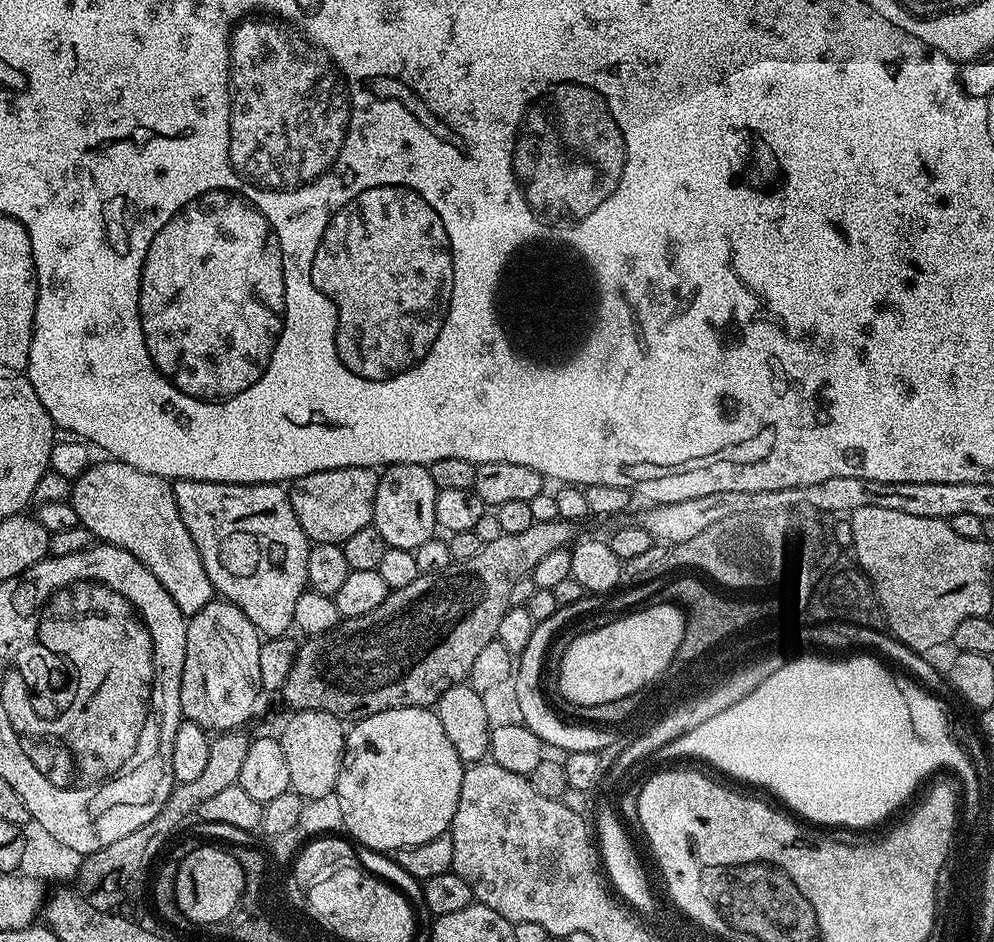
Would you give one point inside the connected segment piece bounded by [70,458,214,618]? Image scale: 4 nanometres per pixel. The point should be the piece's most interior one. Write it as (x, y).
(121, 505)

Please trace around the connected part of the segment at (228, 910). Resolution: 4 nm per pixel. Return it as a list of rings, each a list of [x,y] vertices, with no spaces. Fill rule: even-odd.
[[[204,844],[184,856],[184,861],[176,864],[176,902],[175,907],[192,924],[220,924],[229,919],[240,906],[240,897],[244,892],[242,866],[238,864],[227,847],[215,848]]]

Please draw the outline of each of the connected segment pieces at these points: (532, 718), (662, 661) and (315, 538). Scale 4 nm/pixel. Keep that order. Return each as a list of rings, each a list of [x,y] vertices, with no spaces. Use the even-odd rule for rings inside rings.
[[[590,594],[578,602],[572,602],[570,606],[557,608],[556,612],[544,620],[536,623],[534,630],[530,634],[530,639],[526,644],[526,650],[518,654],[513,680],[517,691],[517,703],[519,703],[523,723],[528,729],[533,730],[547,747],[558,748],[563,753],[578,753],[579,751],[606,752],[606,749],[613,749],[618,743],[618,736],[615,729],[599,725],[589,725],[584,722],[577,723],[578,726],[572,726],[564,721],[552,710],[554,709],[547,699],[544,691],[544,673],[546,670],[546,661],[548,649],[556,635],[567,624],[591,615],[599,611],[602,607],[603,597],[598,594]]]
[[[658,602],[637,607],[627,614],[617,615],[608,625],[584,632],[570,642],[558,665],[559,692],[569,705],[580,708],[602,706],[606,702],[615,700],[627,700],[640,694],[636,692],[642,691],[647,684],[654,683],[660,675],[663,677],[669,671],[682,646],[682,638],[686,630],[684,611],[667,602],[656,603]]]
[[[331,468],[291,481],[288,497],[298,514],[298,526],[312,544],[343,545],[350,534],[369,527],[374,514],[374,494],[380,477],[374,468]]]

